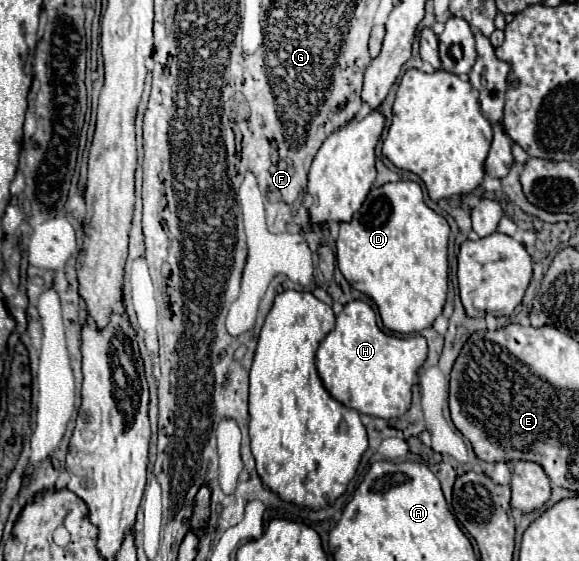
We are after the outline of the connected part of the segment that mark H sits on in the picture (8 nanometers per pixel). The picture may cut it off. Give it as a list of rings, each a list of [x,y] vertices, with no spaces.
[[[353,300],[337,316],[335,330],[317,350],[317,372],[327,392],[347,408],[377,418],[397,418],[411,406],[411,388],[417,368],[425,362],[423,336],[391,336],[375,324],[375,312],[367,302]]]

